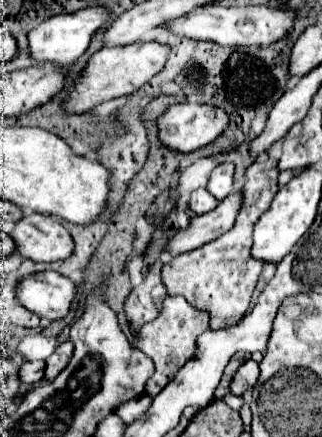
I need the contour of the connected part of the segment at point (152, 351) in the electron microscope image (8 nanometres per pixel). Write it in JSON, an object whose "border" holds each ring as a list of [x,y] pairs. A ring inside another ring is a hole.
{"border":[[[166,297],[164,299],[158,319],[154,319],[154,323],[142,325],[136,339],[132,341],[132,347],[142,351],[144,355],[148,355],[156,367],[156,373],[152,375],[150,383],[146,383],[144,395],[148,395],[148,397],[158,395],[170,383],[170,379],[174,379],[174,375],[180,371],[180,367],[190,359],[190,355],[194,355],[196,337],[208,329],[210,329],[210,315],[206,311],[192,307],[182,297]]]}

